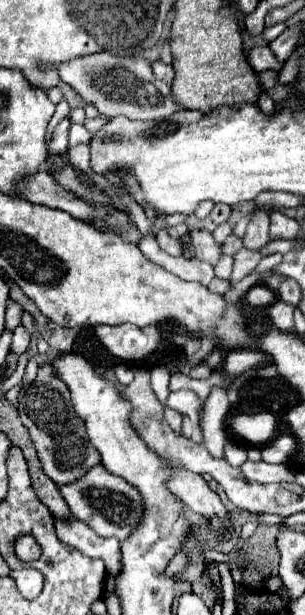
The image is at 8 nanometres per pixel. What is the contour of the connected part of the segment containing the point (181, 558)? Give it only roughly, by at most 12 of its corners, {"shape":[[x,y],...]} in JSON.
{"shape":[[180,552],[170,561],[166,575],[177,576],[189,566],[190,558]]}

